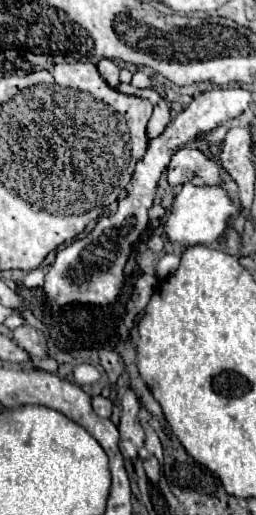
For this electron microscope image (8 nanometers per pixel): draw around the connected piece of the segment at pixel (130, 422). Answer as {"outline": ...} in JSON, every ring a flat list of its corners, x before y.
{"outline":[[126,388,126,394,122,398,122,418,118,424,120,430,120,450,122,456,130,462,134,462,138,458,138,450,144,446,144,430,138,422,138,410,140,410,140,402,136,398,136,394]]}

